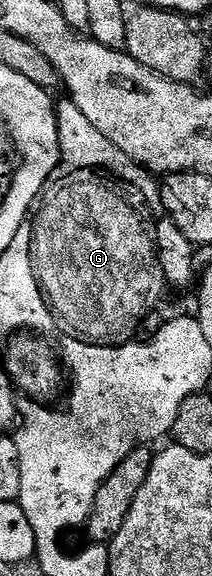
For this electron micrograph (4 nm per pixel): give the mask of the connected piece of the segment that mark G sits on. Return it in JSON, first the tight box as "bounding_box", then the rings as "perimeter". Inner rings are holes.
{"bounding_box":[29,173,168,345],"perimeter":[[[80,173],[74,177],[67,177],[65,174],[55,176],[47,181],[42,189],[42,196],[36,202],[36,208],[32,213],[32,220],[29,222],[32,227],[32,239],[30,240],[30,258],[32,259],[32,271],[42,288],[42,296],[46,298],[46,306],[50,308],[50,314],[54,317],[54,324],[60,330],[66,332],[65,336],[71,341],[83,341],[89,345],[125,345],[131,340],[130,337],[138,329],[138,324],[146,317],[149,309],[154,309],[162,301],[162,292],[167,292],[168,286],[164,279],[164,273],[158,275],[154,269],[152,249],[148,245],[146,235],[142,233],[136,217],[132,211],[106,187],[106,181],[98,177],[96,173]]]}

